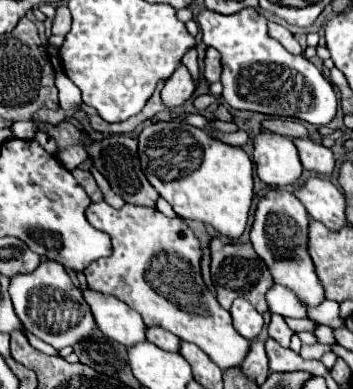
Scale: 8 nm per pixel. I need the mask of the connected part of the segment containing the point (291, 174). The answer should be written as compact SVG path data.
M258 133L252 139L256 175L270 187L294 185L302 175L298 149L288 137Z

